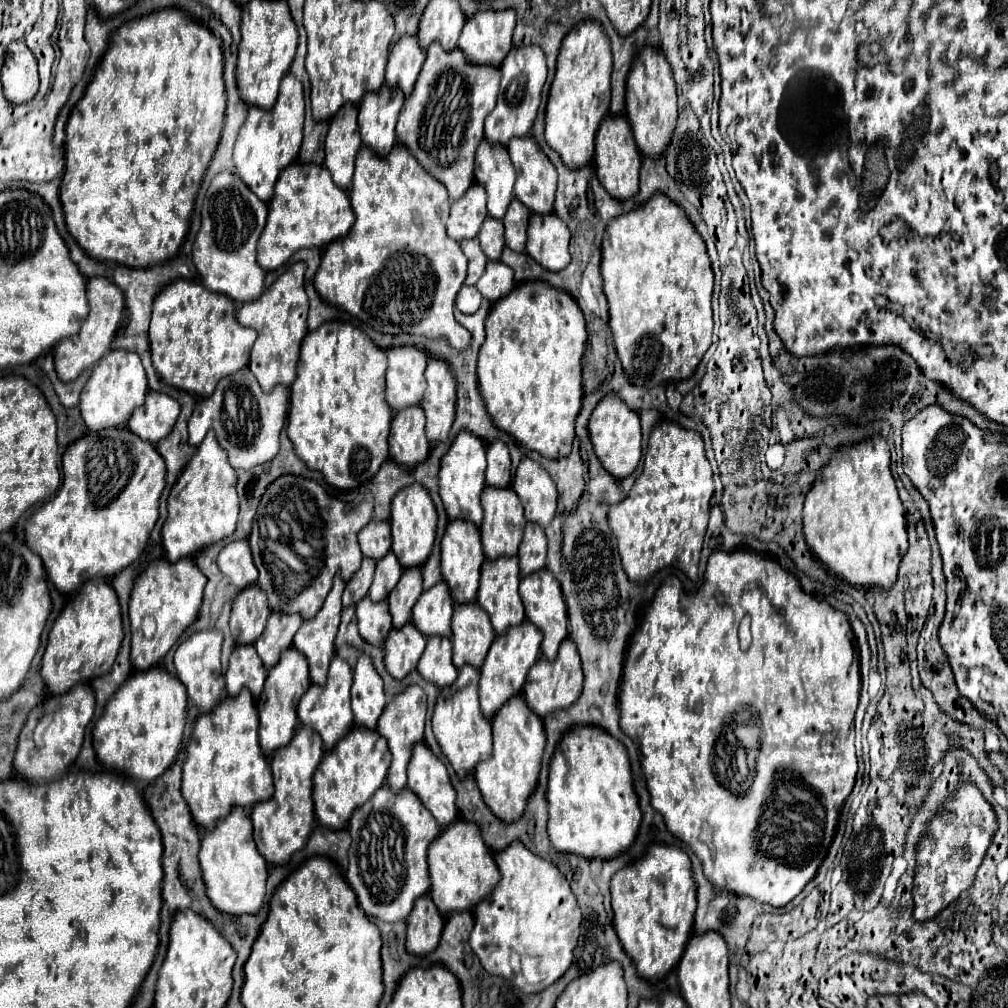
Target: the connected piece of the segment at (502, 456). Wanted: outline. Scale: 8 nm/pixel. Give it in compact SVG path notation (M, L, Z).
M503 441L487 447L487 485L507 487L511 483L511 457Z

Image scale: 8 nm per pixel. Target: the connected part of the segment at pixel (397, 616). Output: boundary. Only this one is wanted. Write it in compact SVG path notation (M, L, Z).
M405 569L393 595L389 595L389 599L387 599L395 629L401 629L405 623L411 621L413 605L417 603L421 593L423 593L421 569Z

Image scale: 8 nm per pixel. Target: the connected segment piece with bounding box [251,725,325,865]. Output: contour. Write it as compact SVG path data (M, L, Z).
M299 725L295 729L293 739L275 751L271 761L271 771L275 779L275 793L269 801L257 803L251 811L253 821L253 837L257 843L257 849L271 865L283 865L289 861L289 857L299 851L315 825L315 811L313 811L313 773L323 759L323 741L319 733L315 733L313 727Z

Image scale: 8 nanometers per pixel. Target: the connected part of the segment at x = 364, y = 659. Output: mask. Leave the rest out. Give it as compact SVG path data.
M359 655L357 665L353 669L353 689L351 703L355 713L355 725L363 725L365 729L377 729L377 719L387 703L383 681L371 663L371 657Z

